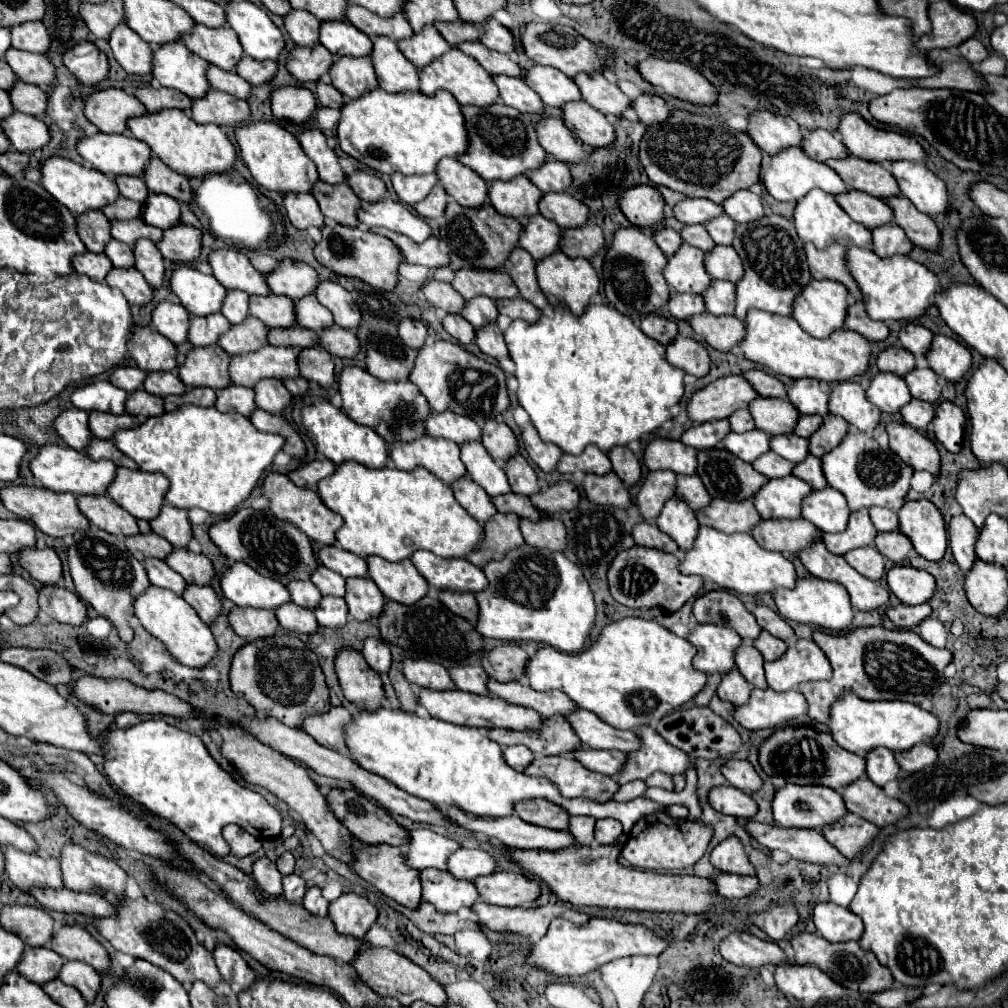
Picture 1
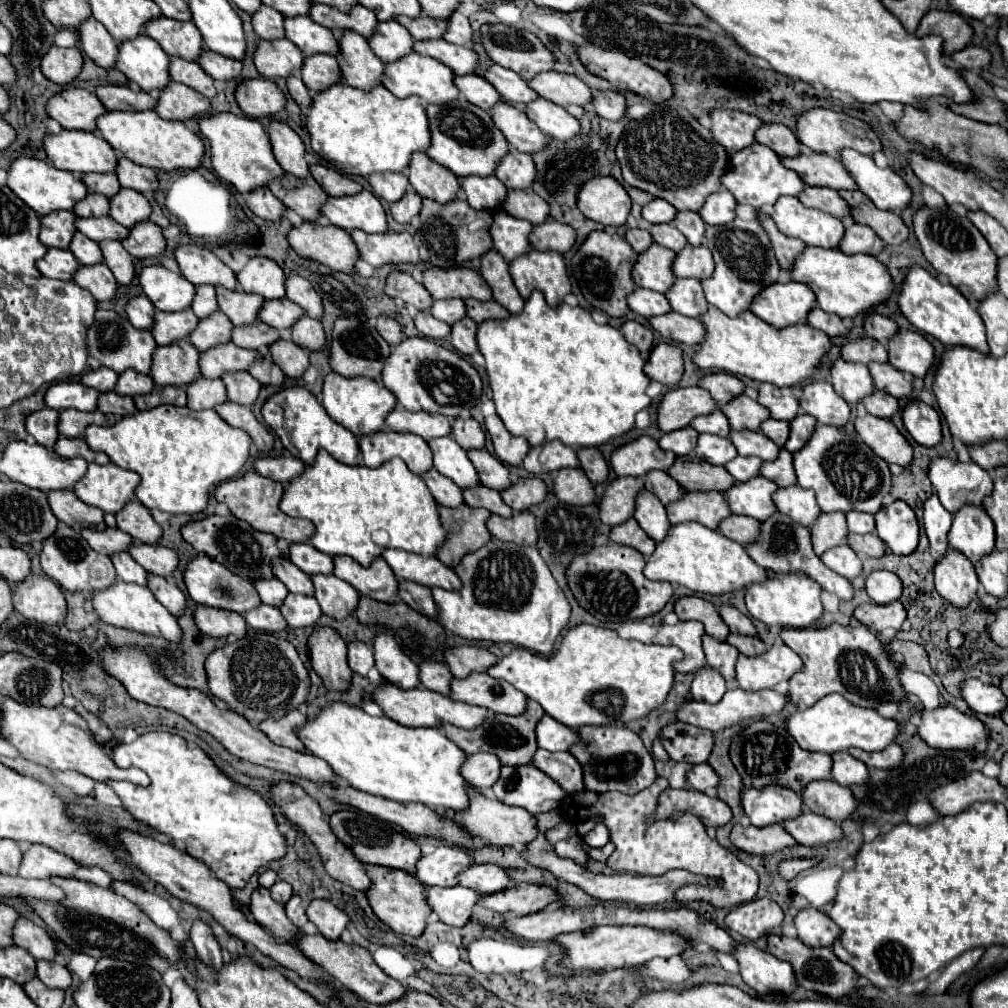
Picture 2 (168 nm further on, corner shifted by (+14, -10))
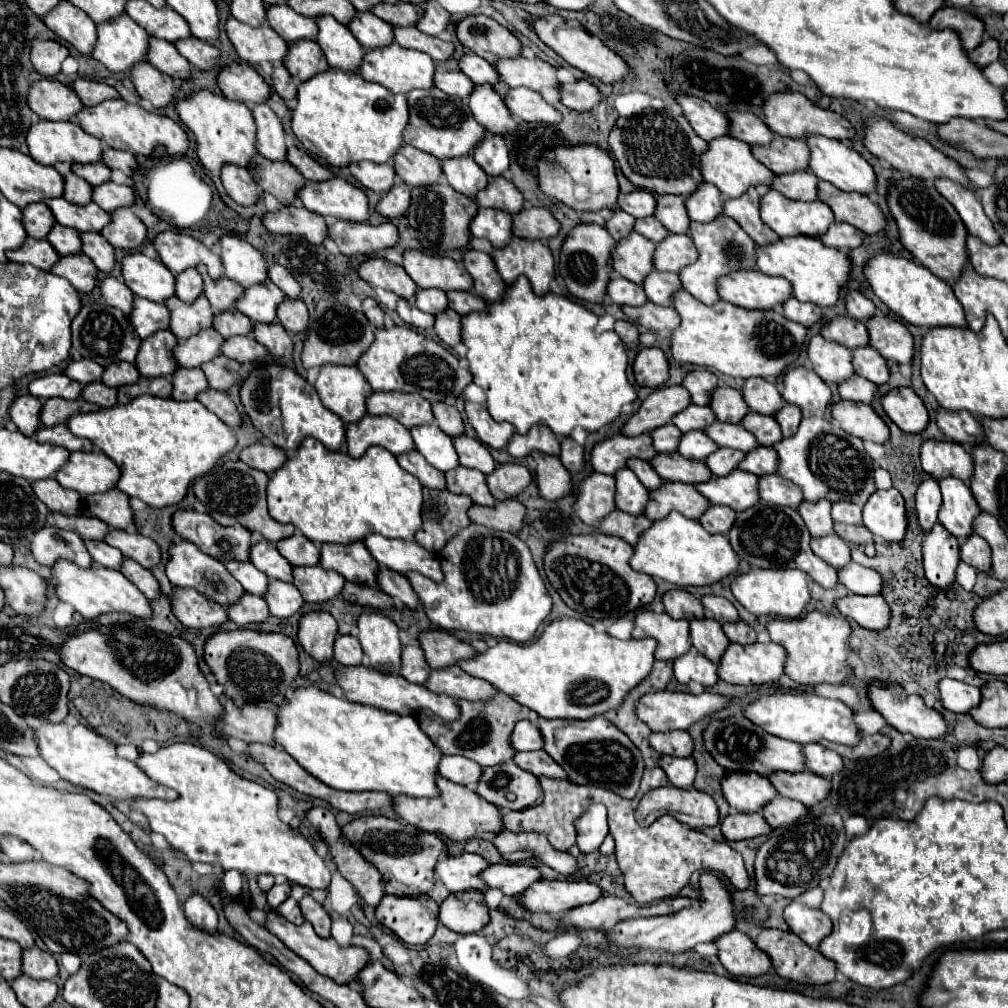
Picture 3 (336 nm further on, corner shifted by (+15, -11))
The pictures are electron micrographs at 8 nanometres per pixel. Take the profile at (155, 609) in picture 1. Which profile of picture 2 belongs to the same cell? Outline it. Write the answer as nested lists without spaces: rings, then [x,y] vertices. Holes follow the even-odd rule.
[[[118,580],[108,590],[92,594],[92,606],[106,624],[134,630],[134,632],[148,634],[148,636],[156,636],[156,638],[164,638],[166,642],[172,642],[172,644],[182,642],[182,628],[178,626],[178,620],[154,598],[154,594],[146,586]]]

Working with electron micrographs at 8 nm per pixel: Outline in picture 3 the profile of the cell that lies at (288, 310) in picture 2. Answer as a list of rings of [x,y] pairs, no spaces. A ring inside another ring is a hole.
[[[269,279],[265,283],[255,283],[247,287],[237,299],[235,309],[247,315],[253,323],[273,323],[277,319],[277,305],[285,299],[285,293],[275,287]]]

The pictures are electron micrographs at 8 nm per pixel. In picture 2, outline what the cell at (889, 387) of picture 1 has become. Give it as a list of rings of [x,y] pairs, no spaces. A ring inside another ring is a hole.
[[[846,360],[834,362],[830,382],[848,404],[858,404],[876,390],[874,380],[870,378],[870,370],[864,364],[852,364]]]

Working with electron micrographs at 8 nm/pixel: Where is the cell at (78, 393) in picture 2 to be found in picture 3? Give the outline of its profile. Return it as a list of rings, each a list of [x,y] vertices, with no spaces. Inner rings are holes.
[[[49,373],[49,375],[35,377],[29,383],[29,393],[39,397],[41,401],[51,397],[63,397],[71,401],[81,395],[81,385],[63,373]]]

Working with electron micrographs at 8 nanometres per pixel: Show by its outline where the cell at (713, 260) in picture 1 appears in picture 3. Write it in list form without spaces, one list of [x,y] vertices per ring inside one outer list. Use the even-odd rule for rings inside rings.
[[[669,233],[661,243],[657,243],[653,253],[653,267],[657,271],[679,273],[681,267],[691,265],[697,259],[697,249],[689,235]]]

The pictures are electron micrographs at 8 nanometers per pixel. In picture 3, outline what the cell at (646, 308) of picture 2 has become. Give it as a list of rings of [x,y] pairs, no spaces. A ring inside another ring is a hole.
[[[613,275],[609,285],[607,285],[607,295],[611,297],[611,301],[615,301],[617,305],[643,305],[647,301],[645,291],[641,285],[629,283],[629,279],[621,277],[621,275]]]

